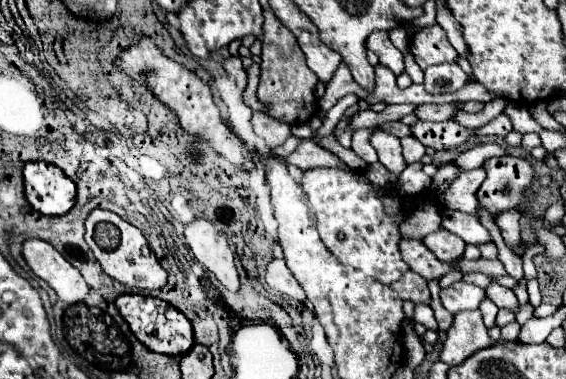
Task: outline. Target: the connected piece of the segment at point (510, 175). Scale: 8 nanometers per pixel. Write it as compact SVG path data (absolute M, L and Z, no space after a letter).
M491 157L483 163L487 179L477 191L479 205L491 213L495 219L497 213L517 209L523 211L525 193L531 189L535 171L527 159L521 157Z

